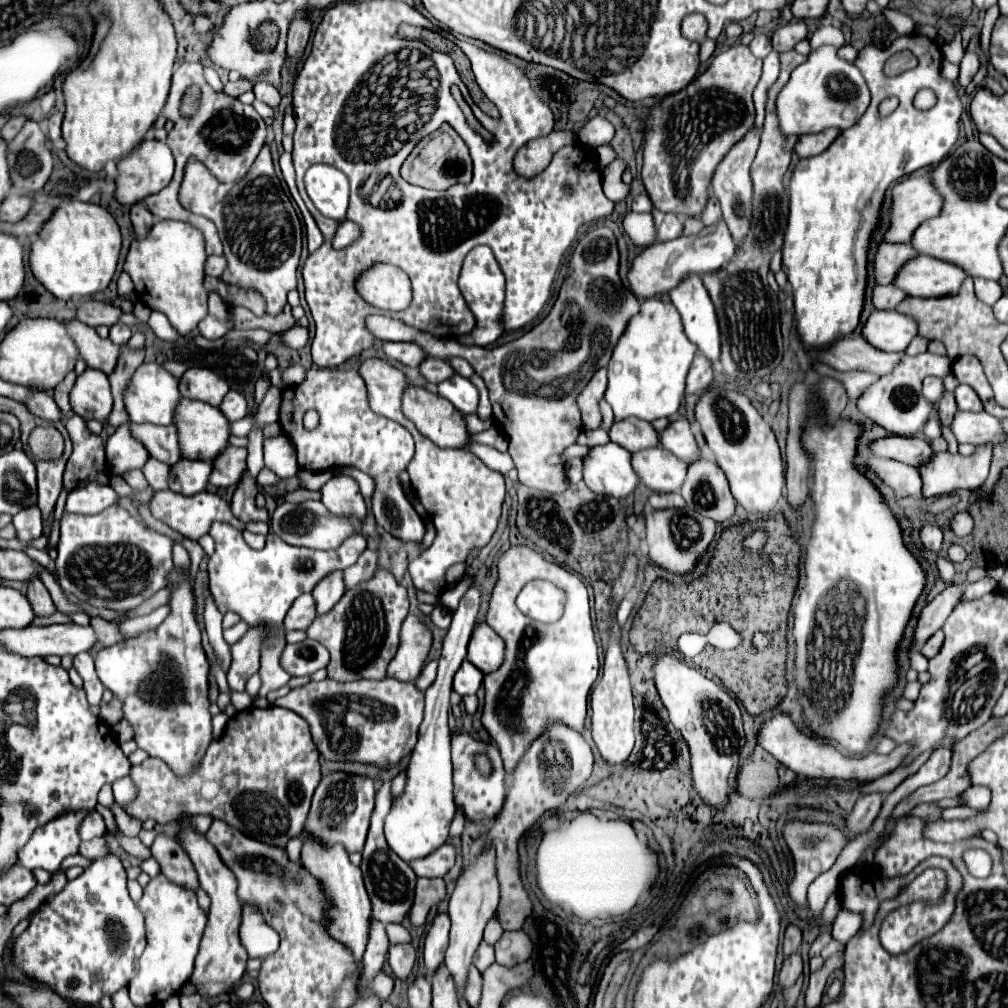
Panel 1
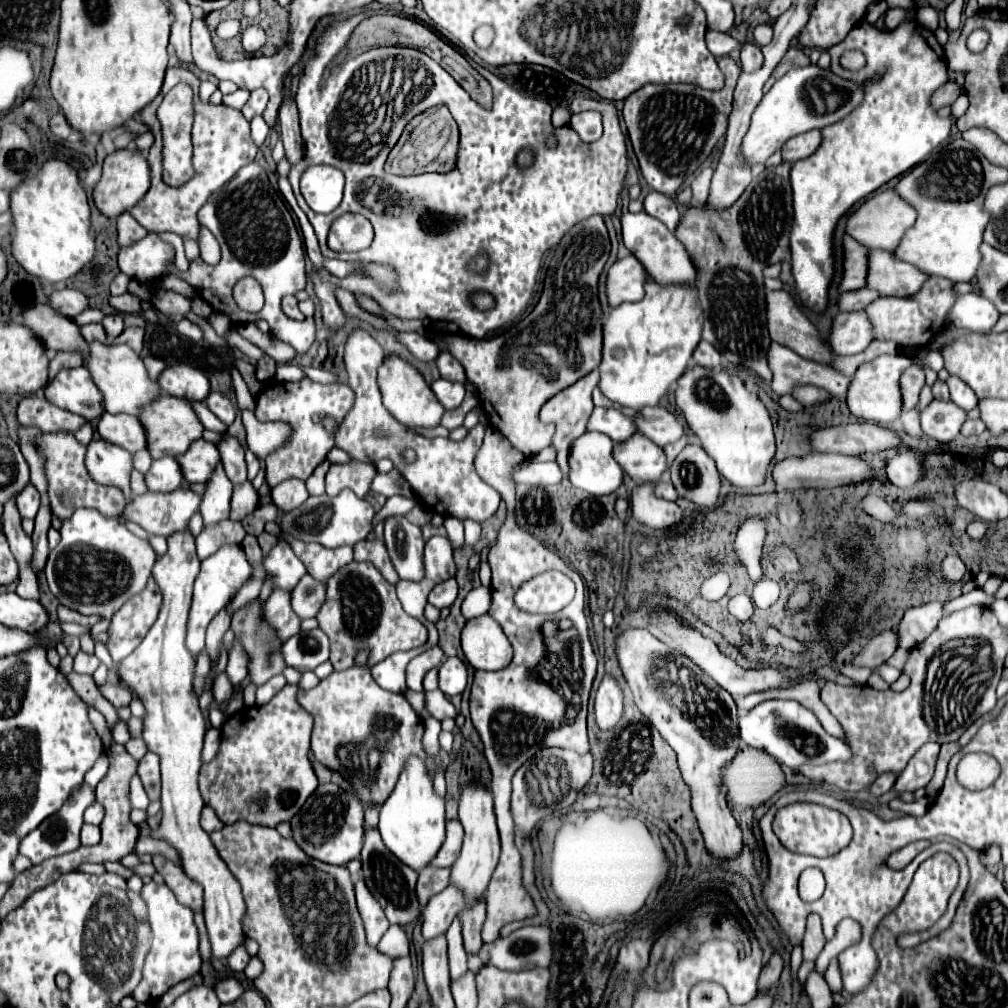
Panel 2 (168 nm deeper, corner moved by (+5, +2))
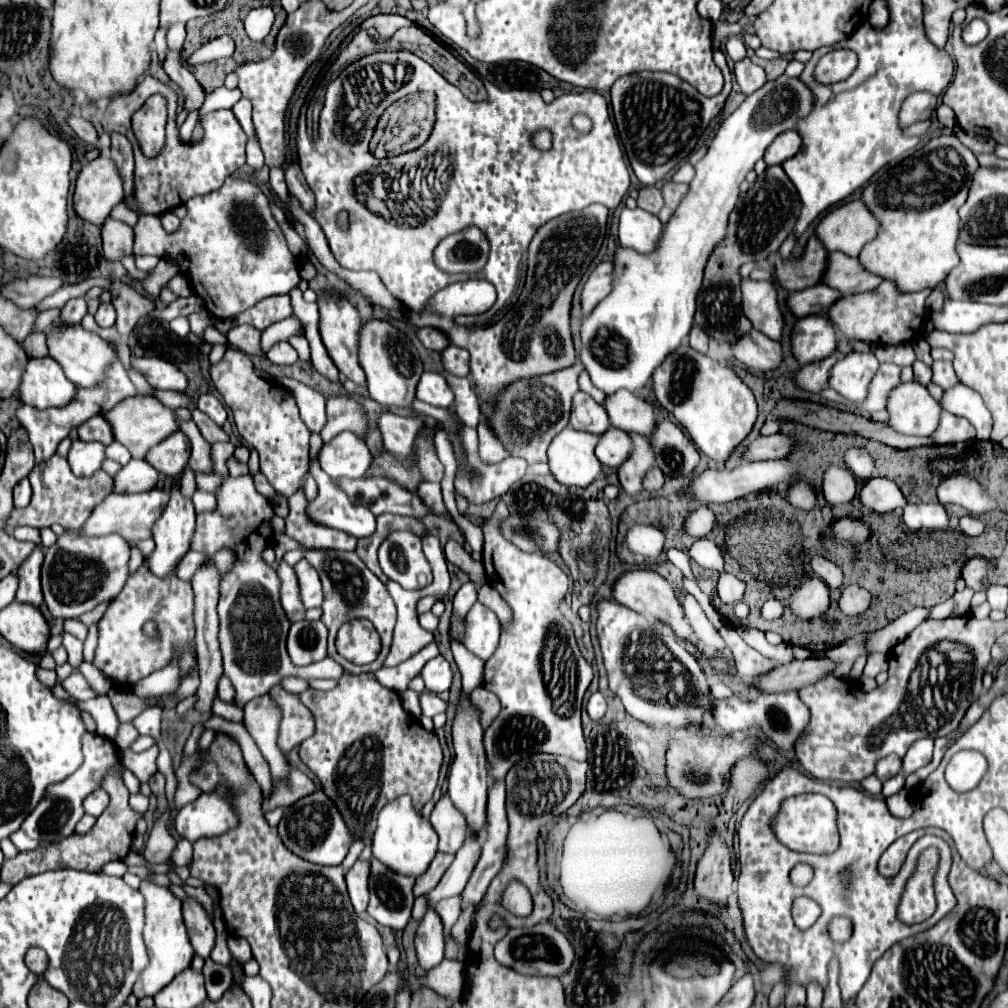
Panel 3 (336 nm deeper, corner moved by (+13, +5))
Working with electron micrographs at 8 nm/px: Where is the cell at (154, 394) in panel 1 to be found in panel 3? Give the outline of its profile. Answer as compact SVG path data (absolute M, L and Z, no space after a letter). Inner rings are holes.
M54 321L46 331L46 345L48 345L48 355L60 363L64 375L82 387L92 387L104 381L106 367L112 365L116 359L116 353L110 347L110 343L100 339L96 333L86 331L82 325L60 327L60 321Z

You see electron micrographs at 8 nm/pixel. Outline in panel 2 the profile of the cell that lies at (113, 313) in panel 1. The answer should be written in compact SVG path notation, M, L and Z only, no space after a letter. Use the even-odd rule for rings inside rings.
M64 288L64 290L54 290L52 292L50 306L56 312L68 316L68 318L76 318L78 314L82 314L84 310L90 308L90 302L88 302L88 298L80 290Z

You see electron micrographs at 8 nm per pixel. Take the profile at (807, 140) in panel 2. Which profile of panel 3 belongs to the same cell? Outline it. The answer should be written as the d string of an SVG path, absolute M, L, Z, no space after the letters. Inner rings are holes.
M784 131L780 133L766 149L764 153L764 161L766 165L780 165L786 159L790 159L792 155L796 155L796 151L800 149L800 135L796 131Z

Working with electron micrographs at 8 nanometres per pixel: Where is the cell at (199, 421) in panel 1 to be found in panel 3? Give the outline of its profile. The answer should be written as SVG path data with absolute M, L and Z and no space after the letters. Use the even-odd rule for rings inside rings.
M146 395L126 397L126 399L118 401L110 411L106 411L102 417L110 423L114 441L122 443L130 451L130 455L134 459L144 459L144 455L156 443L160 443L162 439L166 439L168 435L178 431L178 423L176 423L174 411L168 409L166 405L162 405L156 397L146 397Z

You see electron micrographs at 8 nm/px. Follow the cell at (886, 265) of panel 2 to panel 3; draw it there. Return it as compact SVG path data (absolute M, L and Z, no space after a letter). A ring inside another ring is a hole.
M836 251L828 255L822 283L828 287L834 287L842 295L872 291L872 287L880 285L880 281L882 281L880 277L864 271L864 267L860 267L858 259L840 255Z

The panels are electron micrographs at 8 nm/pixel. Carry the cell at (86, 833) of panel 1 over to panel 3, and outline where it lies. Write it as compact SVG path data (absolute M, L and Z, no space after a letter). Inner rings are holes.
M96 789L92 795L86 797L84 809L86 809L86 813L98 817L108 807L108 803L110 803L110 795L104 789Z

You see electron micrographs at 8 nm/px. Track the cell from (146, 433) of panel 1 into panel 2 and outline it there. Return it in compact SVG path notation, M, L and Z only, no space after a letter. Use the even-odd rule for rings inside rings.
M108 414L100 418L98 432L104 440L114 442L128 452L140 452L148 448L148 438L146 438L146 428L136 416L130 414Z

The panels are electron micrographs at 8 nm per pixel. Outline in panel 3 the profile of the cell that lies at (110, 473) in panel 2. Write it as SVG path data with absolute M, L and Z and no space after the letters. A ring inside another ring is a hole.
M80 439L72 441L68 463L78 477L90 477L94 471L100 469L102 461L104 461L104 445L84 443Z

